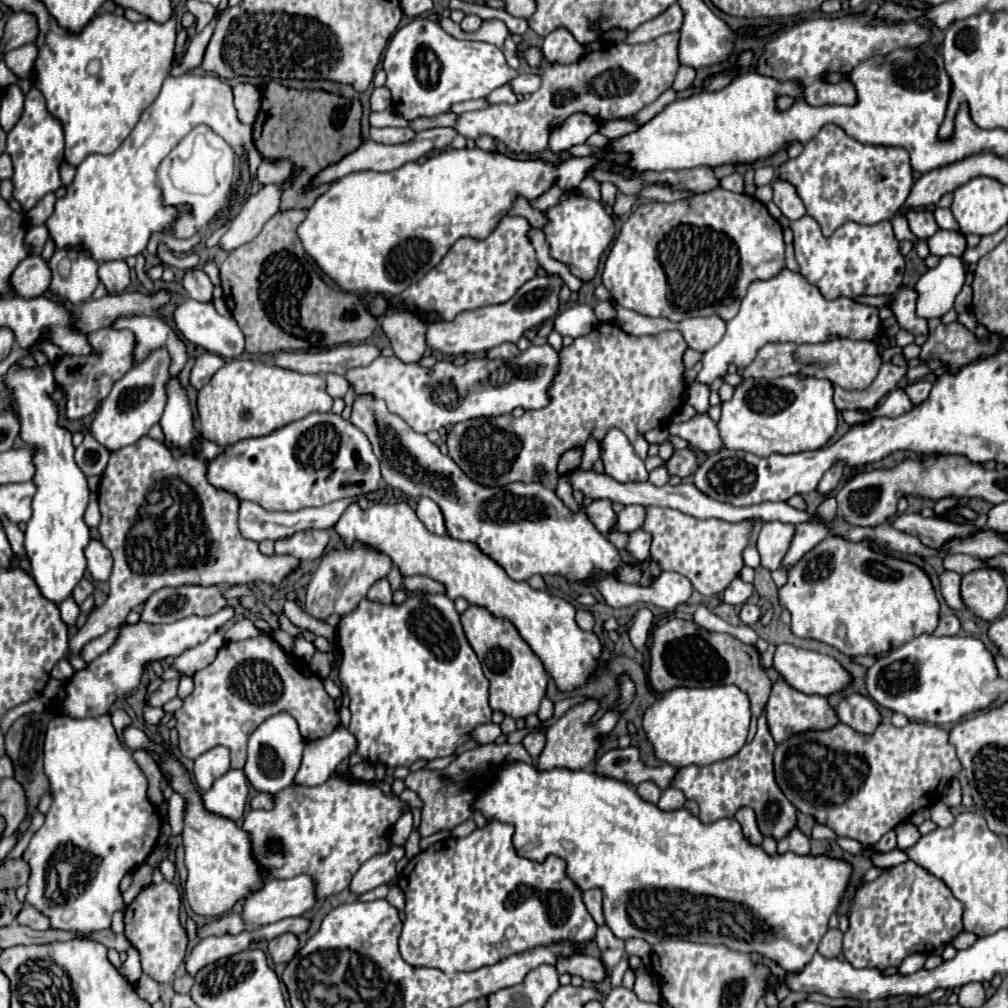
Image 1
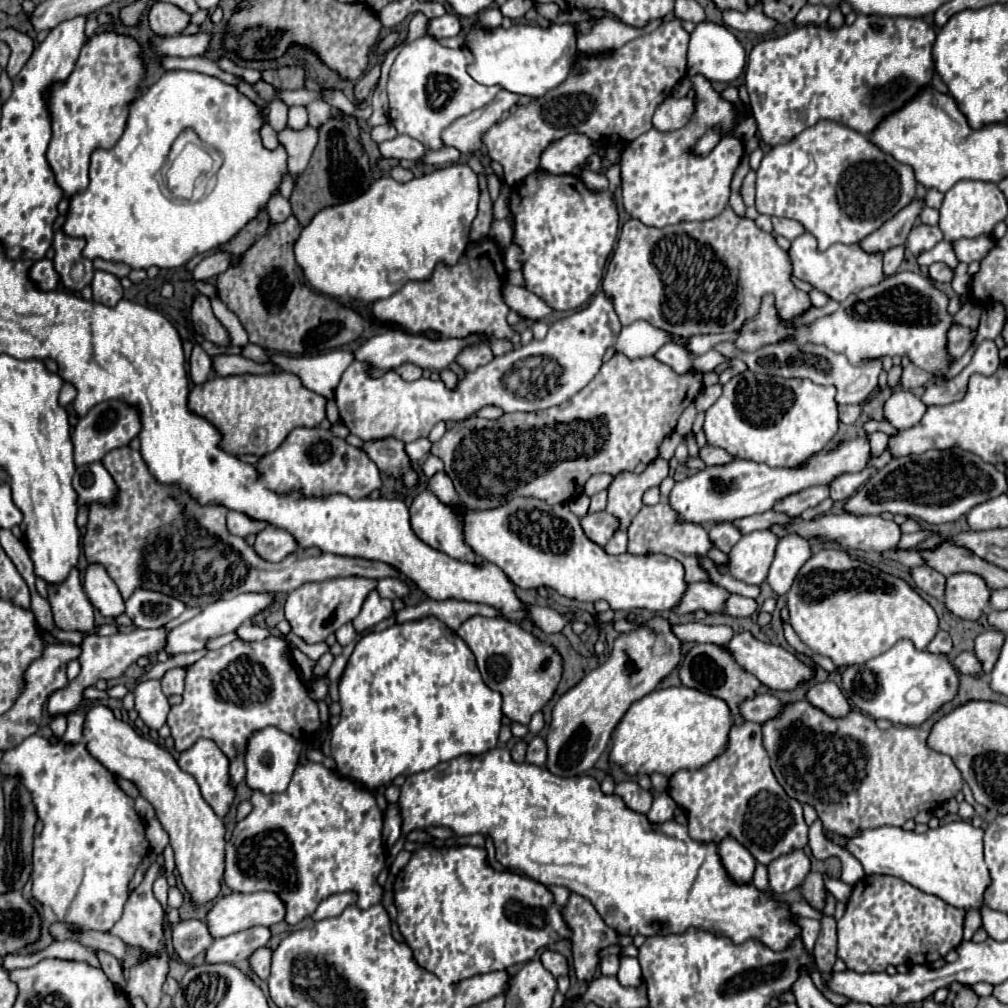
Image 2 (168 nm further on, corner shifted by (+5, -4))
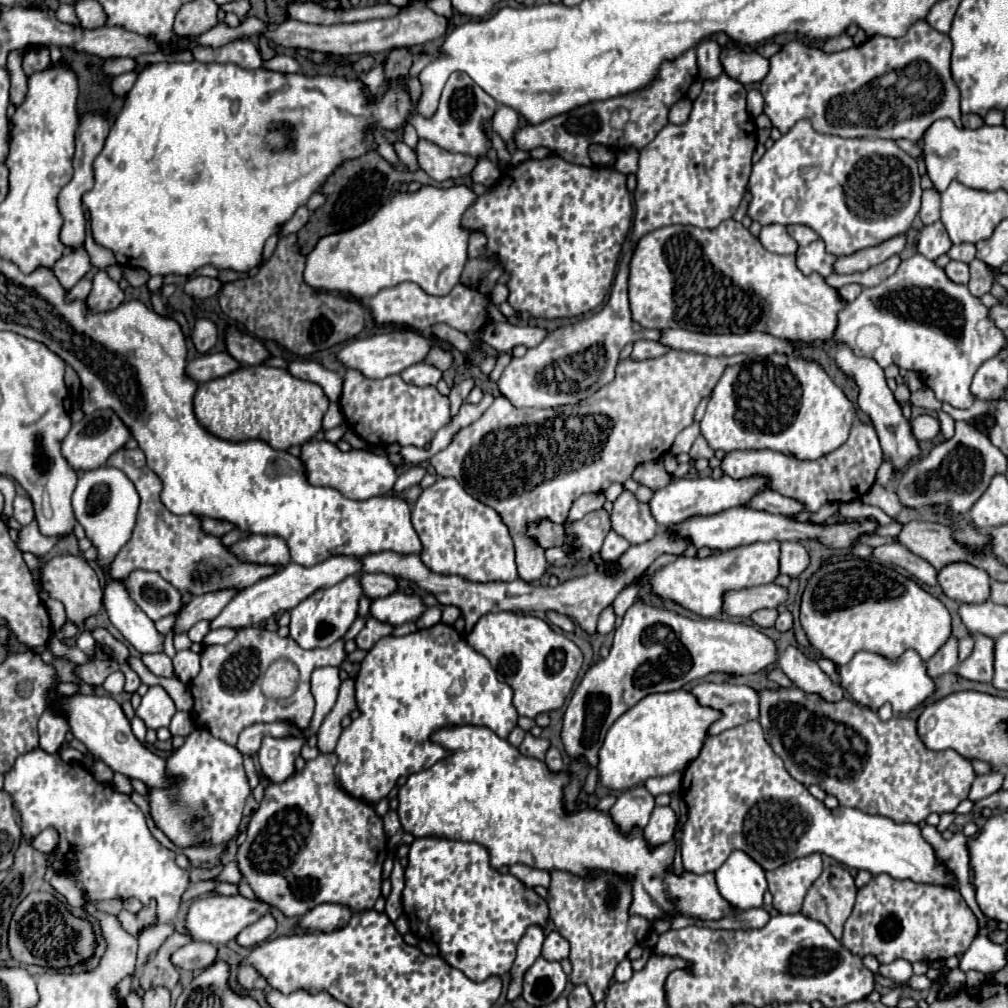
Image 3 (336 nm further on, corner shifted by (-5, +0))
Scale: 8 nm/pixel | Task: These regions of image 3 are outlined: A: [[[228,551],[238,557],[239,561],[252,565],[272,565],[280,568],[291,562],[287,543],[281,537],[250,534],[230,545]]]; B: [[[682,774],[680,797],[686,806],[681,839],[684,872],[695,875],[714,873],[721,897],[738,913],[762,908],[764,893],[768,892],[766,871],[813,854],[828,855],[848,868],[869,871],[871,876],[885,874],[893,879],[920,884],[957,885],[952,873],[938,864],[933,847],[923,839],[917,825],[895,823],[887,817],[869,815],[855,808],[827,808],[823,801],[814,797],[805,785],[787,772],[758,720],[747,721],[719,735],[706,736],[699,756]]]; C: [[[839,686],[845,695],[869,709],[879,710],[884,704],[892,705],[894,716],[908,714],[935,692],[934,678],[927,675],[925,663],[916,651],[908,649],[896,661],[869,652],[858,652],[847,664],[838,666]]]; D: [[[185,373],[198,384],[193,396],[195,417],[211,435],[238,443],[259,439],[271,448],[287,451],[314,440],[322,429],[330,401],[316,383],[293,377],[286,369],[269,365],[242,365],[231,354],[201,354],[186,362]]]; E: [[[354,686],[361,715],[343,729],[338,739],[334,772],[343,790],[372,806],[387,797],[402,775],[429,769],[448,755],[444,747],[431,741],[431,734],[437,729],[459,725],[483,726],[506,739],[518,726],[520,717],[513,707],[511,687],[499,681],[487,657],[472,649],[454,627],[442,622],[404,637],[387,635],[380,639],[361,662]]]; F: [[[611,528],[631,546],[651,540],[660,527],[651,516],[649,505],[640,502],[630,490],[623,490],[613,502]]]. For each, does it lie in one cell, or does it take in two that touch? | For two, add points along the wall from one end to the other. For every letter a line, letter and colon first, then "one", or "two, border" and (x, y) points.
A: one
B: two, border (765, 871), (748, 854), (737, 849), (714, 872)
C: one
D: two, border (240, 366), (231, 372), (198, 384)
E: one
F: one

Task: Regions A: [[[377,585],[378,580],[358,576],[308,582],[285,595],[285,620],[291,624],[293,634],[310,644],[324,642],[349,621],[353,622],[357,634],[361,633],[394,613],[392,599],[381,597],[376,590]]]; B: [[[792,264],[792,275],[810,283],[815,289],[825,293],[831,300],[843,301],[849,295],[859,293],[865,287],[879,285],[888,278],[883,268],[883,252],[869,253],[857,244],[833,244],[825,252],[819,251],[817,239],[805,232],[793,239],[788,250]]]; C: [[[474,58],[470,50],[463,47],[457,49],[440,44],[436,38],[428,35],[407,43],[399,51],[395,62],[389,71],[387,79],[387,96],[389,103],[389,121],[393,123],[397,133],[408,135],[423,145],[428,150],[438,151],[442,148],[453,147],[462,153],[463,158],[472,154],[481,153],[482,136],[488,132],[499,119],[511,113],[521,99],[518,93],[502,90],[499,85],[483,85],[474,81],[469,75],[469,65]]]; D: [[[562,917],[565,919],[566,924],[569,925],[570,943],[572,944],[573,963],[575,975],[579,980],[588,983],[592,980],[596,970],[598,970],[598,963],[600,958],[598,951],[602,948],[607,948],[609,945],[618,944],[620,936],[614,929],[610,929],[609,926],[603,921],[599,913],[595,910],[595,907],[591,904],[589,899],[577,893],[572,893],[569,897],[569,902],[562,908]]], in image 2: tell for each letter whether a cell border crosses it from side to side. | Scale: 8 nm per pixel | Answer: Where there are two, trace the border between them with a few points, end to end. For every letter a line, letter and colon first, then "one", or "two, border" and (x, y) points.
A: two, border (375, 589), (365, 597), (360, 611), (352, 619), (353, 621)
B: one
C: two, border (502, 90), (482, 106), (456, 118), (449, 124), (440, 133), (440, 140), (444, 147)
D: one

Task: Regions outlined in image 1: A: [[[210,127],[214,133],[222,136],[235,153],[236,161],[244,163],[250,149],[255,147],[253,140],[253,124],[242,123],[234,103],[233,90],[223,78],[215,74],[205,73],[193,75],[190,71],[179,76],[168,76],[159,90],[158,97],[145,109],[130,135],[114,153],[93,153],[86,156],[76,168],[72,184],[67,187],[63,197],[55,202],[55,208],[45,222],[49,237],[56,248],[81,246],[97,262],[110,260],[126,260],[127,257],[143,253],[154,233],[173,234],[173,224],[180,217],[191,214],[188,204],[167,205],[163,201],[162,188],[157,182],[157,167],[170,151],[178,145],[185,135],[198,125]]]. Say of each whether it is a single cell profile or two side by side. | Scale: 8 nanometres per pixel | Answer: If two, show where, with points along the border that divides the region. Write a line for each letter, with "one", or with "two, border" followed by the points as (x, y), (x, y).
A: one

